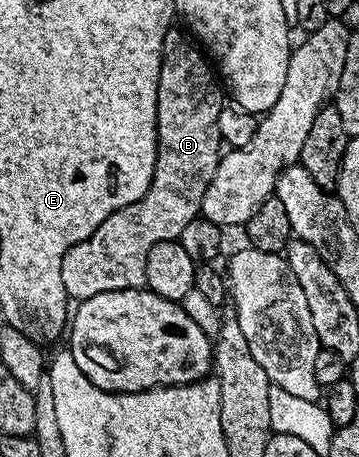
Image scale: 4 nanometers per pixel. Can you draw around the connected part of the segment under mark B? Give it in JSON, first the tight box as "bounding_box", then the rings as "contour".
{"bounding_box":[62,29,222,300],"contour":[[[169,29],[162,45],[156,102],[156,160],[150,189],[138,202],[110,213],[86,241],[74,245],[62,257],[62,285],[66,285],[69,300],[143,288],[150,249],[162,241],[179,240],[182,229],[200,215],[202,197],[206,197],[206,189],[214,181],[222,154],[222,140],[216,128],[222,87],[205,52],[183,30],[176,30]]]}

